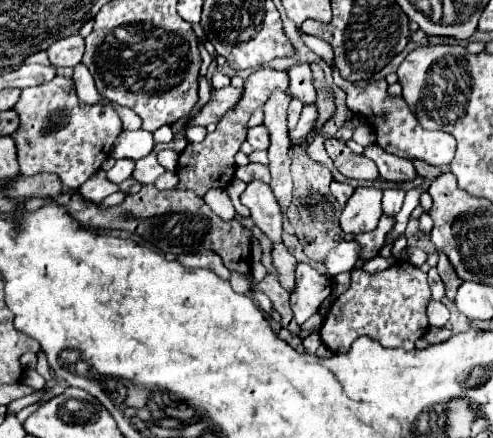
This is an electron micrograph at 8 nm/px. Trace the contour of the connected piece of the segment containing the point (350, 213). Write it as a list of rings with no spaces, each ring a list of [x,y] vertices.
[[[358,186],[344,206],[340,226],[344,232],[370,232],[382,216],[382,190],[374,186]]]

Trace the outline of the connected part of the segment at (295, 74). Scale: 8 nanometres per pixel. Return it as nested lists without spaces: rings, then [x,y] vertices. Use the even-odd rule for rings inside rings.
[[[296,64],[288,70],[290,76],[290,96],[302,100],[302,104],[314,104],[318,94],[312,80],[312,70],[308,64]]]

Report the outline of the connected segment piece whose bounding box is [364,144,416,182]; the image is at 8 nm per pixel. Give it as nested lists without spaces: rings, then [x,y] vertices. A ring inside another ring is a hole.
[[[376,144],[368,146],[364,150],[364,156],[376,162],[380,176],[384,180],[404,182],[404,180],[412,180],[416,176],[416,170],[414,170],[410,160],[402,160],[400,156],[390,156],[388,152],[382,152],[382,148],[378,148]]]

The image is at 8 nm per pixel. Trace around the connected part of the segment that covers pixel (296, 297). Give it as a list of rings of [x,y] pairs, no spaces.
[[[296,264],[296,288],[290,294],[290,308],[294,312],[294,320],[302,326],[312,314],[318,312],[322,300],[330,294],[330,278],[316,272],[310,264]]]

